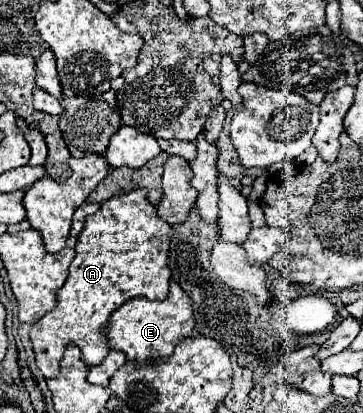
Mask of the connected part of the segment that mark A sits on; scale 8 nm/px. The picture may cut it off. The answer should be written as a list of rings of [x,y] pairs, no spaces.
[[[144,188],[106,200],[96,214],[86,218],[86,226],[74,248],[76,256],[70,264],[68,280],[58,290],[58,304],[30,330],[36,364],[46,378],[56,376],[68,344],[76,344],[82,350],[82,360],[88,366],[100,364],[110,352],[104,328],[120,304],[136,296],[148,300],[164,300],[168,296],[170,238],[170,224],[158,218],[156,208],[146,200]]]

